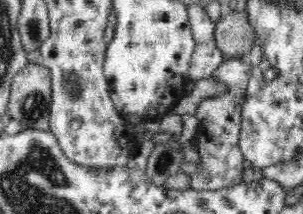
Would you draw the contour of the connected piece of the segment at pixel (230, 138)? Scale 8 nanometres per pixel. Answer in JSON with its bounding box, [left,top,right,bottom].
[190,59,251,192]

